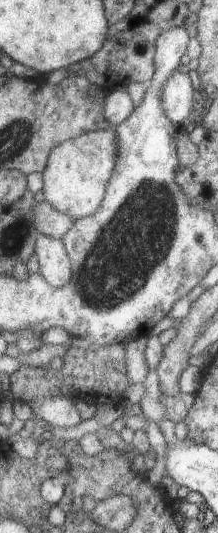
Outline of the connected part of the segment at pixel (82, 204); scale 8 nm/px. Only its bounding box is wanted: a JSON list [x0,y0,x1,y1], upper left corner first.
[41,126,116,220]

